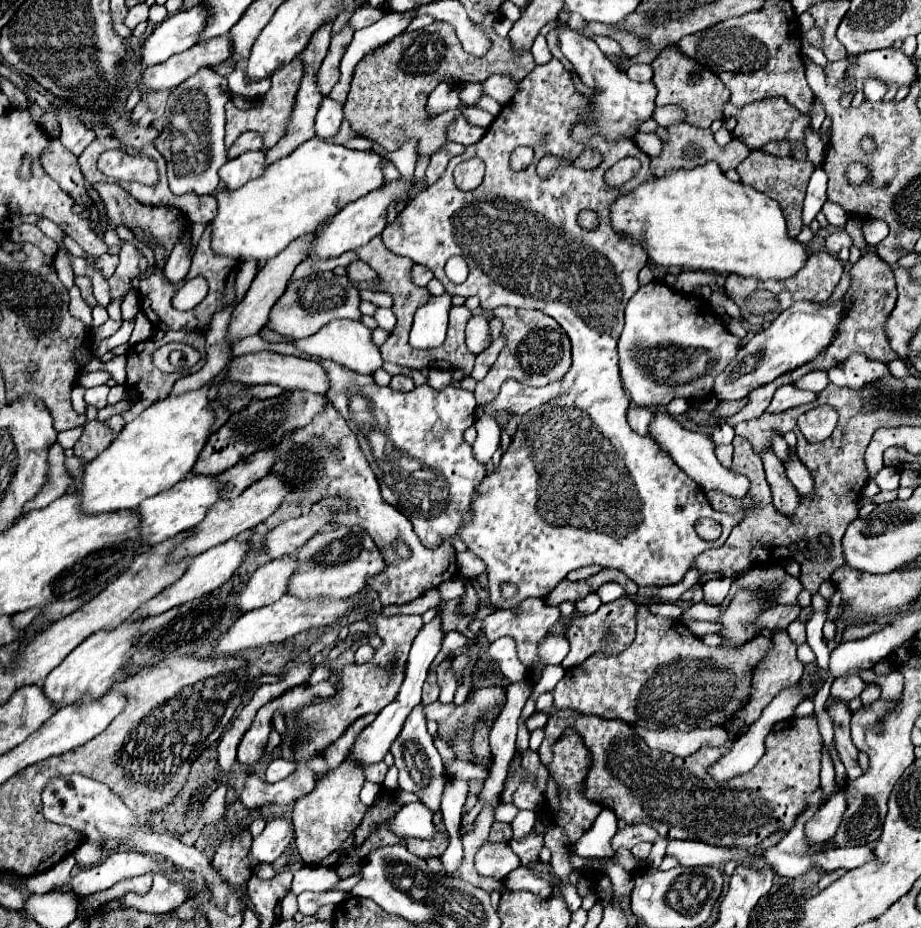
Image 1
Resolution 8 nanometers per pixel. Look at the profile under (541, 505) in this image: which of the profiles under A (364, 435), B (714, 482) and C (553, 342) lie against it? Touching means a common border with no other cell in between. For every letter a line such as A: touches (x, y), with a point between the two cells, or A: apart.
A: touches (466, 512)
B: touches (675, 463)
C: touches (549, 316)

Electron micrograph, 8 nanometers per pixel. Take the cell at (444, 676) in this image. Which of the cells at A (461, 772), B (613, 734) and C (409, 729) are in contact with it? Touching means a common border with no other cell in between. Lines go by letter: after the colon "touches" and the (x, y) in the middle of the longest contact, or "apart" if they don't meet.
A: apart
B: apart
C: apart

